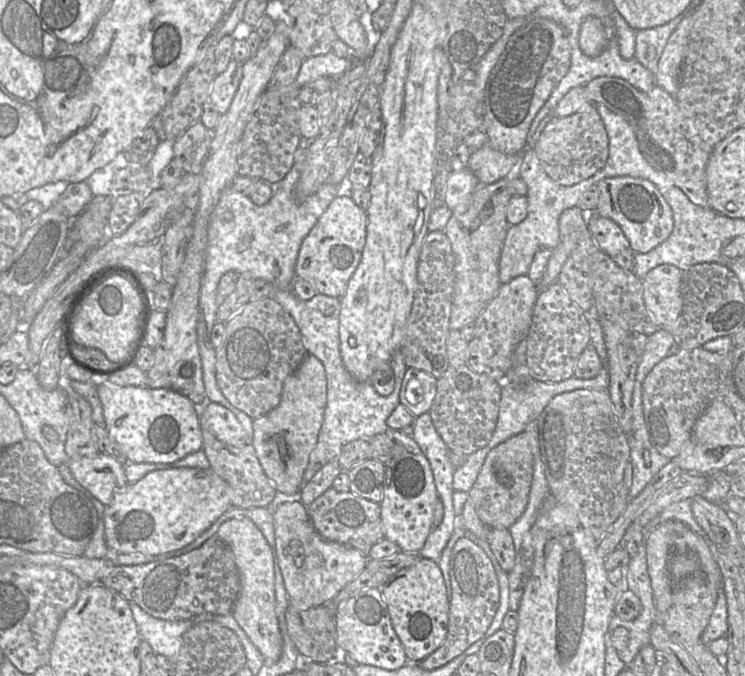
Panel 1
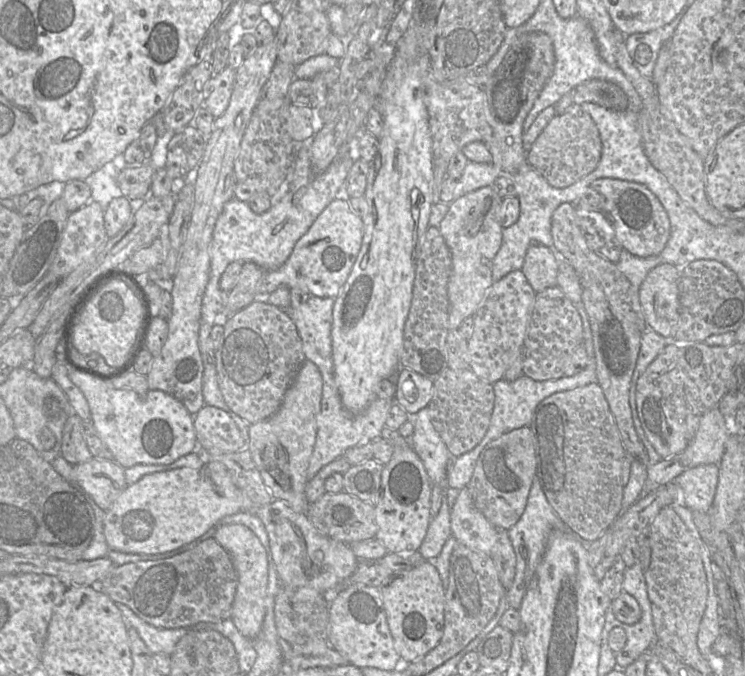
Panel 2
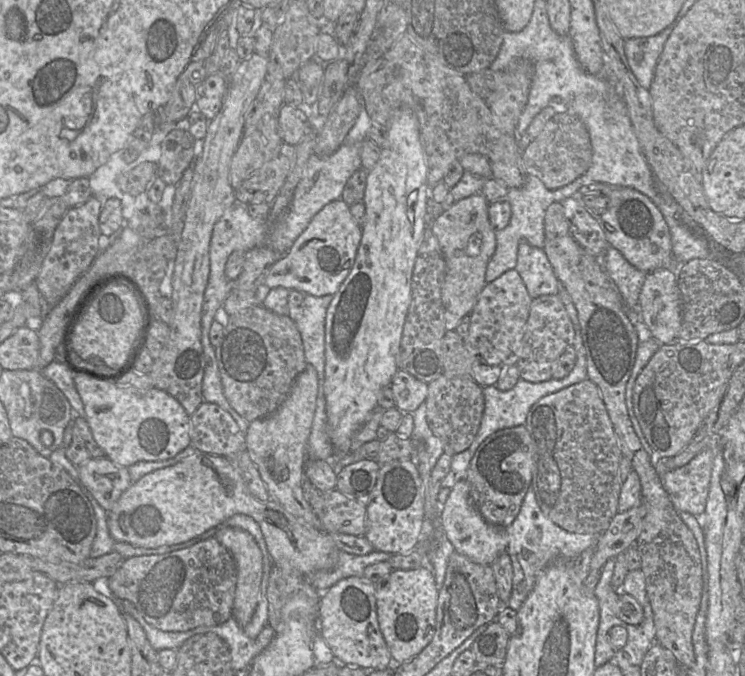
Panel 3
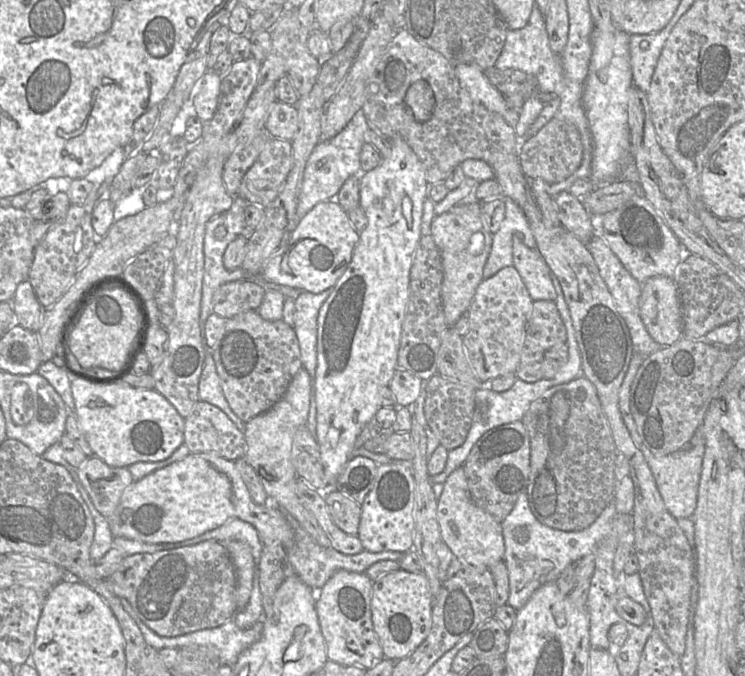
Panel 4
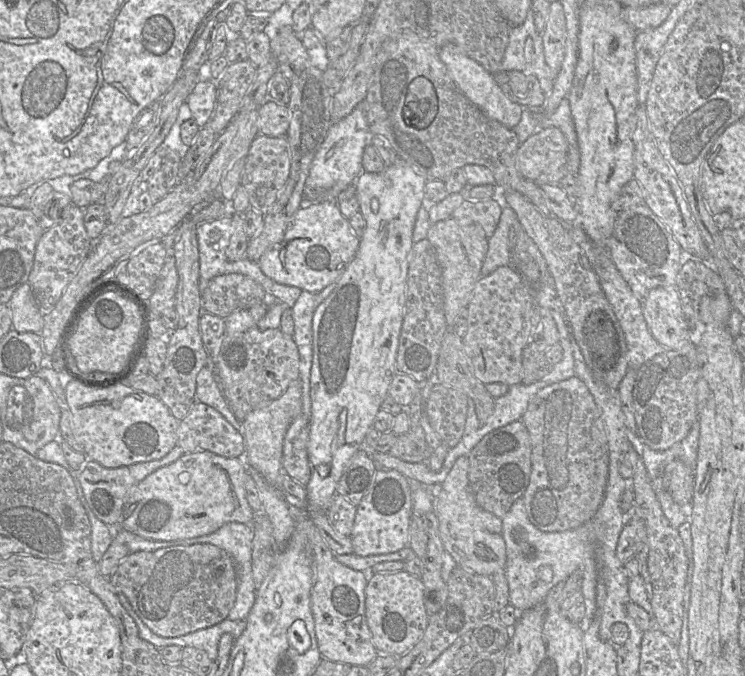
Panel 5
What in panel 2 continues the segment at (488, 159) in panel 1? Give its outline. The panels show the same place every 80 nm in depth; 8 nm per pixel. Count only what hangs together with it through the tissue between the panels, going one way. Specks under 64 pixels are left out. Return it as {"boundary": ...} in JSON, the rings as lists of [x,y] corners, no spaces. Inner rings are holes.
{"boundary":[[[468,162],[465,170],[457,180],[454,199],[483,187],[493,186],[495,180],[502,175],[493,163]]]}

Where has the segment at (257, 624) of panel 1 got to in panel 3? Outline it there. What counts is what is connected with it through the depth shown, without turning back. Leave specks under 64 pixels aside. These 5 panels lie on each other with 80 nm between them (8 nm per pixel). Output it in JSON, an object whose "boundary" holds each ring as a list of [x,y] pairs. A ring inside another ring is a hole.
{"boundary":[[[223,528],[214,537],[236,562],[237,584],[232,616],[244,628],[251,621],[259,601],[263,555],[253,536],[240,528]]]}

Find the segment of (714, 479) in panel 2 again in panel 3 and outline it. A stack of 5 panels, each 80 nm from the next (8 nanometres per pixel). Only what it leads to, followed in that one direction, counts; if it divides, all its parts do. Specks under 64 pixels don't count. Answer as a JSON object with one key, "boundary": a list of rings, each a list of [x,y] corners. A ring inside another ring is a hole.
{"boundary":[[[707,447],[685,466],[660,475],[662,485],[677,512],[701,517],[705,511],[714,453]]]}

